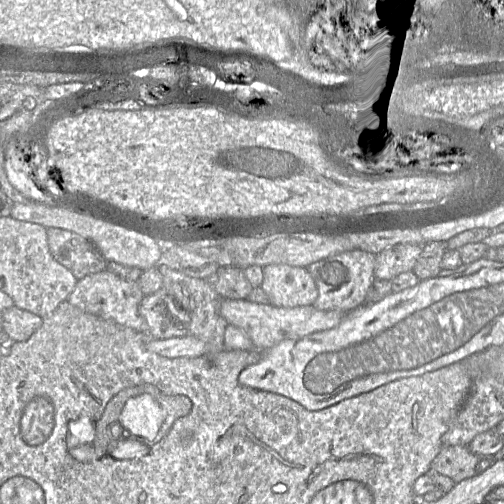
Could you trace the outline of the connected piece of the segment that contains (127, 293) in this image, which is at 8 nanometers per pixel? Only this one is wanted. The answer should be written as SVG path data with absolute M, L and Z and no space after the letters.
M104 270L89 274L78 280L67 301L73 306L119 325L128 327L138 333L145 333L147 323L139 313L139 305L144 298L137 281L126 281Z

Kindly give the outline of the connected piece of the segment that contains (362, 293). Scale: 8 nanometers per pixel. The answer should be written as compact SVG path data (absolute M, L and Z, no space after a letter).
M354 249L317 261L306 269L318 289L318 297L312 304L316 309L350 312L366 303L367 292L374 280L375 255Z

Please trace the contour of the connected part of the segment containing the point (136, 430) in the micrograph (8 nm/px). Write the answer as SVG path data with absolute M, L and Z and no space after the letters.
M150 393L130 398L120 415L120 422L129 437L152 441L166 419L166 409Z

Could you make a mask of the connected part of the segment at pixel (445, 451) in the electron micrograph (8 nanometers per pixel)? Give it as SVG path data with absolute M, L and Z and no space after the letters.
M466 445L443 446L432 461L431 469L459 483L476 475L476 465L481 459Z

